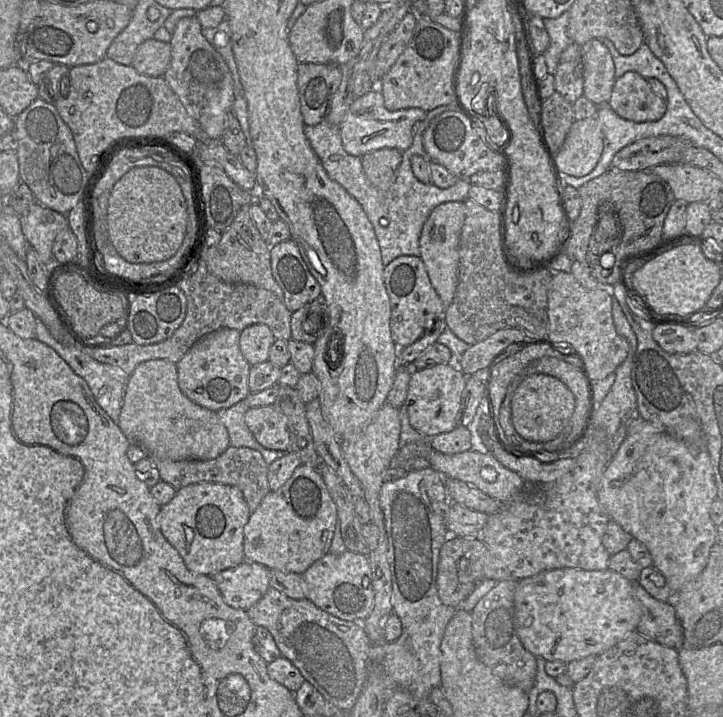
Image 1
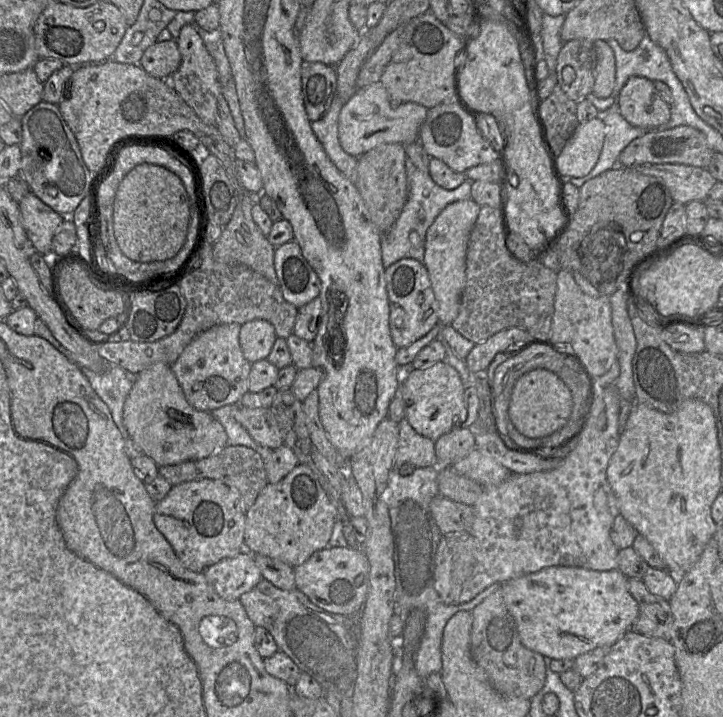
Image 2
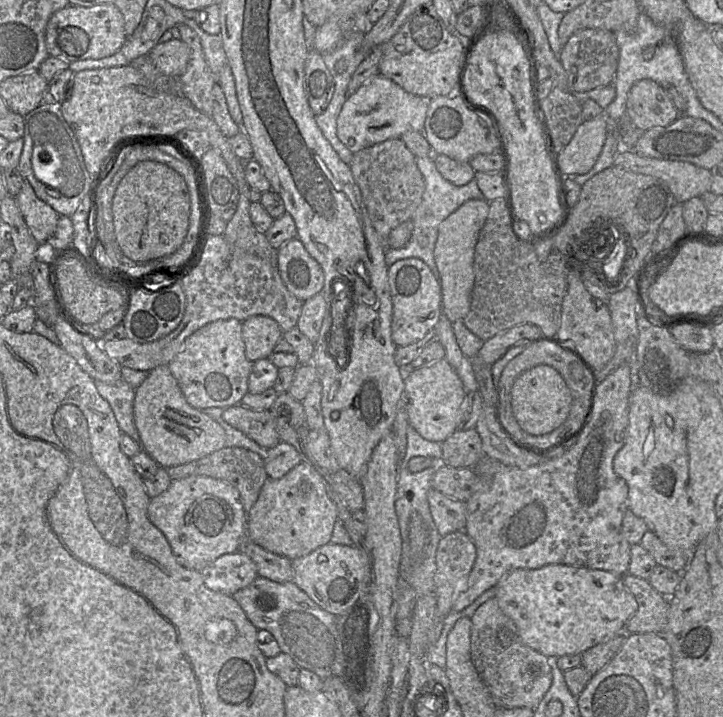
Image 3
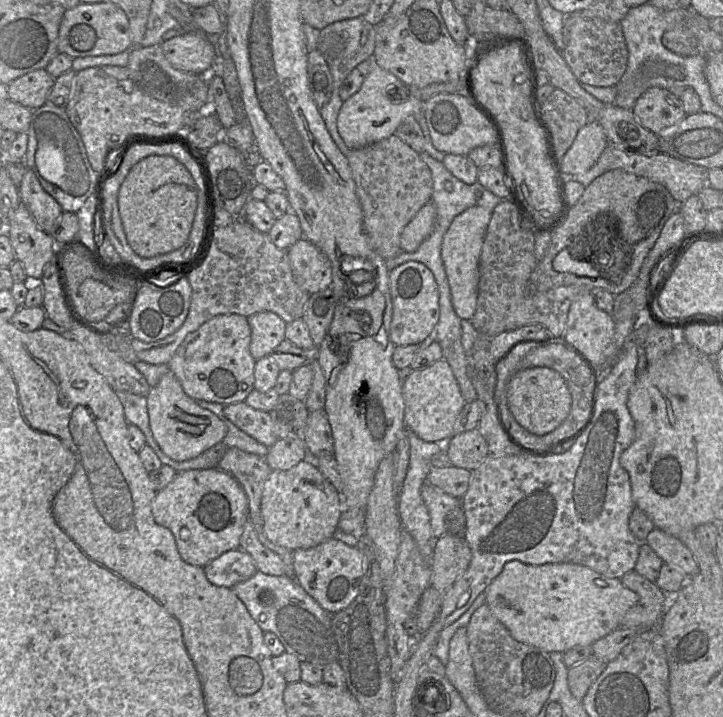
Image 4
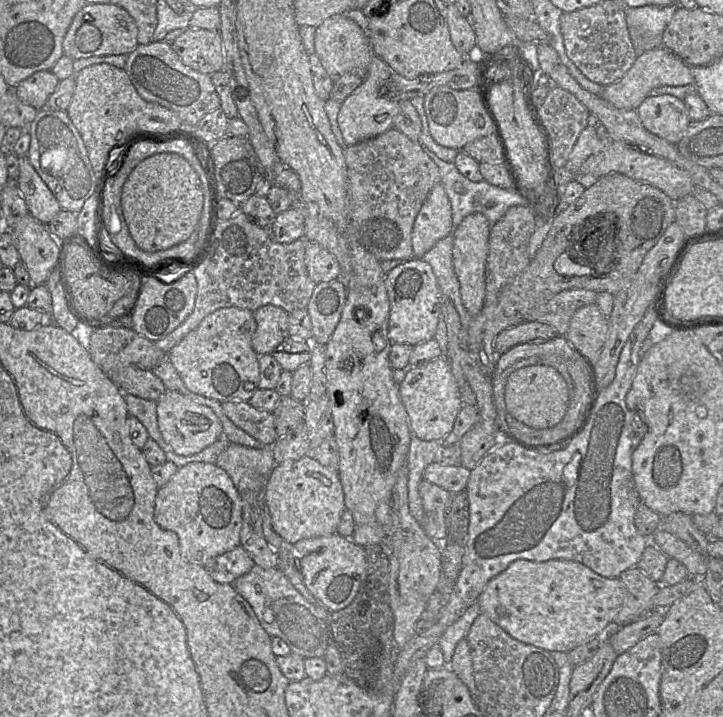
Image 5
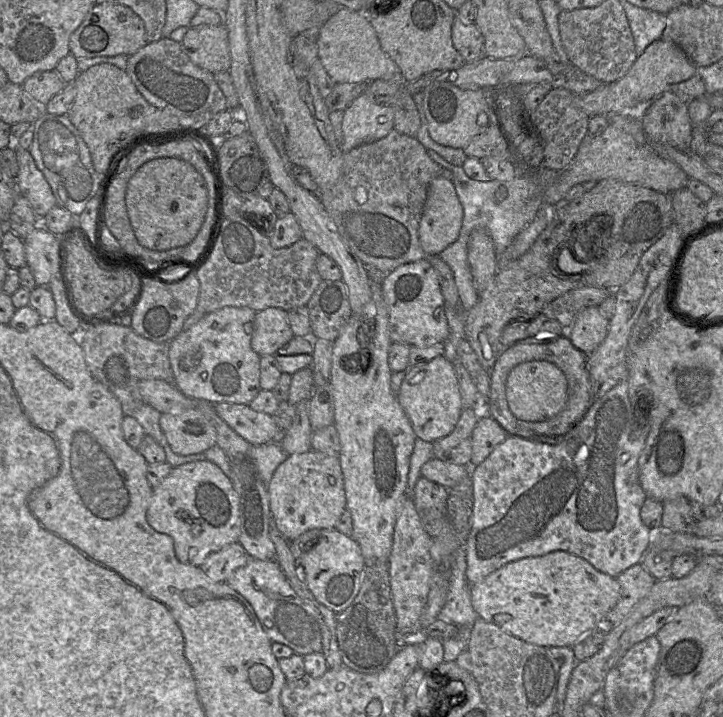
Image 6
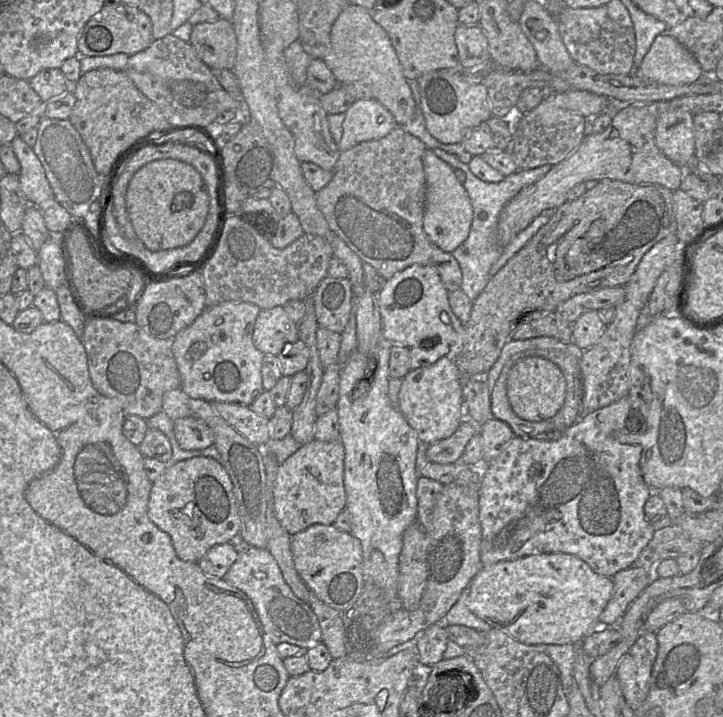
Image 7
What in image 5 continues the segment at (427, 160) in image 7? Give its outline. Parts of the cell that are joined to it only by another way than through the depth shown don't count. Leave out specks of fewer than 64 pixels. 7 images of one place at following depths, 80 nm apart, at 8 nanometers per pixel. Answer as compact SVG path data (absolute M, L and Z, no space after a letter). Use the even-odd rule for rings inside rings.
M441 183L434 185L413 224L413 255L421 258L438 241L452 232L452 210Z

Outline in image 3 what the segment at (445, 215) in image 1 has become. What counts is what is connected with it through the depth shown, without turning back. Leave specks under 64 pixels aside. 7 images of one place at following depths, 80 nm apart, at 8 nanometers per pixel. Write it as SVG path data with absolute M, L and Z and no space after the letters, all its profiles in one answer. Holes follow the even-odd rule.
M485 199L468 200L451 213L439 225L434 248L434 260L441 287L442 313L454 323L468 314L474 286L474 251L488 213L489 203Z

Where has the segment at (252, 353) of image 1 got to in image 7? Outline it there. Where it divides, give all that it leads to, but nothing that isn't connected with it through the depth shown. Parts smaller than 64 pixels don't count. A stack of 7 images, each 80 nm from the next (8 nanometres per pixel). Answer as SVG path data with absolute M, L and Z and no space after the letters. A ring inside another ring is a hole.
M283 306L259 312L253 330L253 344L260 352L278 356L298 339L298 324L289 318Z

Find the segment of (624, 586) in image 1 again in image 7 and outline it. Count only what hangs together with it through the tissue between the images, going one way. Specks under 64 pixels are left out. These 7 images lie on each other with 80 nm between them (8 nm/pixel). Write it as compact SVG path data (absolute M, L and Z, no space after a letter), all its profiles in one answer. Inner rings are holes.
M544 553L483 567L469 584L466 605L492 628L521 643L579 645L586 635L601 627L599 618L613 591L611 577L597 574L575 555Z

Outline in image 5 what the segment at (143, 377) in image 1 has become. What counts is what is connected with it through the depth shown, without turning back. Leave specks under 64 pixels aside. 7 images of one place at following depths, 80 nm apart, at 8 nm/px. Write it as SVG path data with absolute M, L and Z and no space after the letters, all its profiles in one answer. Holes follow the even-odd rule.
M166 390L161 395L156 401L156 413L162 439L178 456L195 455L213 444L222 435L222 425L209 407L195 403L175 391Z

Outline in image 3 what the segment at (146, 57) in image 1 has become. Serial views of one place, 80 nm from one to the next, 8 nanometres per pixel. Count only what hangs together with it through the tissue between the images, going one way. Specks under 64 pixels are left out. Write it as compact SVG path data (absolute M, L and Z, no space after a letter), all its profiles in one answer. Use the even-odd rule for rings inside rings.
M181 39L158 43L149 51L153 65L163 74L180 77L187 68L190 48Z

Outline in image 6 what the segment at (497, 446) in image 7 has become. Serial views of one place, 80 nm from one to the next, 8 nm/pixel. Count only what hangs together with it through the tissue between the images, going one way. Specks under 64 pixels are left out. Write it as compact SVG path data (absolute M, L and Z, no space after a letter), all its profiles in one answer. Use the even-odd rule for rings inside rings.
M481 412L469 438L472 447L470 467L481 464L507 436L507 432L491 416Z

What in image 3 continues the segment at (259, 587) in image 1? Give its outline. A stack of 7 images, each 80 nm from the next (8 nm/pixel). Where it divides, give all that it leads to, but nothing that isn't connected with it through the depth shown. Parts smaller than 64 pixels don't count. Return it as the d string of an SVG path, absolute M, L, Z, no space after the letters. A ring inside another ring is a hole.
M240 551L219 556L200 572L209 589L227 595L248 586L258 576L255 563Z

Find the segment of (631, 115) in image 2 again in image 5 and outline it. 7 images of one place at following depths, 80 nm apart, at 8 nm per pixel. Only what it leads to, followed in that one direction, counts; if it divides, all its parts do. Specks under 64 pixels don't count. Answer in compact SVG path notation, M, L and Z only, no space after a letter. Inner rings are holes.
M669 94L648 96L636 112L648 131L674 145L691 122L683 100Z

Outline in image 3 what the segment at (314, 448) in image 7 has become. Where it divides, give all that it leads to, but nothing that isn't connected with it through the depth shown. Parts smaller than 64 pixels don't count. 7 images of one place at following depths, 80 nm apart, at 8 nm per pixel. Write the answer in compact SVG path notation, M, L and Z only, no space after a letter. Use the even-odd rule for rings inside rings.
M300 462L281 478L266 479L256 502L247 512L246 533L255 544L265 550L293 560L329 543L337 520L337 507L329 497L317 467L314 464Z

